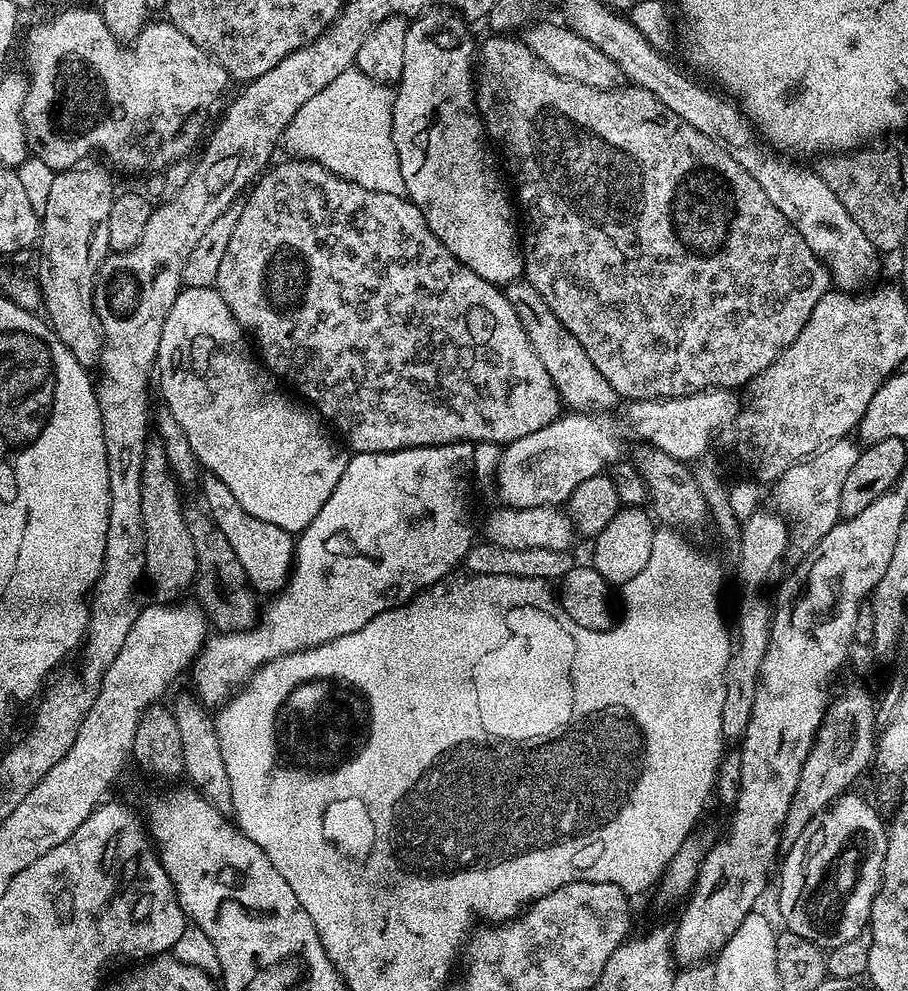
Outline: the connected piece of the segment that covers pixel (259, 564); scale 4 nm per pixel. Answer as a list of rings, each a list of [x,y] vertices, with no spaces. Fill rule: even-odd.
[[[211,474],[201,475],[198,480],[199,488],[201,494],[204,495],[203,507],[218,526],[218,530],[222,530],[223,536],[230,541],[234,554],[238,554],[238,562],[242,562],[242,570],[246,570],[246,578],[251,582],[254,591],[258,594],[279,592],[287,584],[294,563],[293,533],[274,526],[272,522],[262,522],[262,518],[254,518],[254,514],[250,514],[250,510],[244,509],[242,502],[238,502],[238,498],[234,498],[234,494],[230,494],[230,490],[226,487],[226,482],[222,482],[222,478]]]

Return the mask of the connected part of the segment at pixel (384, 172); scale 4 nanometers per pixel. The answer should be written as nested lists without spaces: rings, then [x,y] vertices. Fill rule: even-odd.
[[[355,66],[345,67],[344,72],[338,74],[334,82],[330,82],[330,86],[318,90],[318,94],[314,94],[314,98],[310,98],[310,102],[306,102],[306,106],[302,106],[298,114],[294,114],[290,126],[284,132],[282,148],[288,151],[289,157],[312,160],[315,164],[321,164],[323,168],[330,170],[335,176],[364,186],[366,190],[403,196],[405,190],[402,166],[398,166],[398,150],[392,137],[393,99],[393,89],[387,83],[371,80]]]

